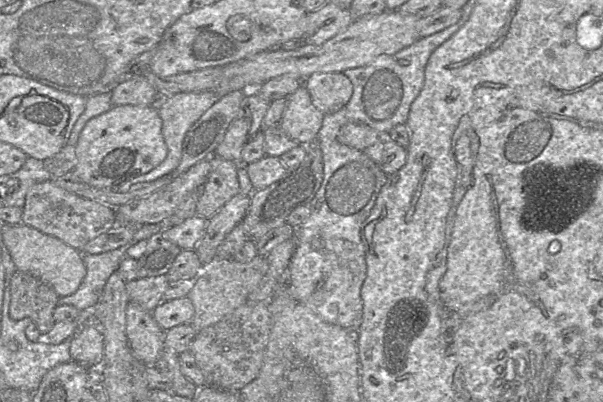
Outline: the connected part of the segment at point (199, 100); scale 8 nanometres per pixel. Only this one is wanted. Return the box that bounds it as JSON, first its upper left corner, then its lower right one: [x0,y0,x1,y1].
[115,90,221,192]

